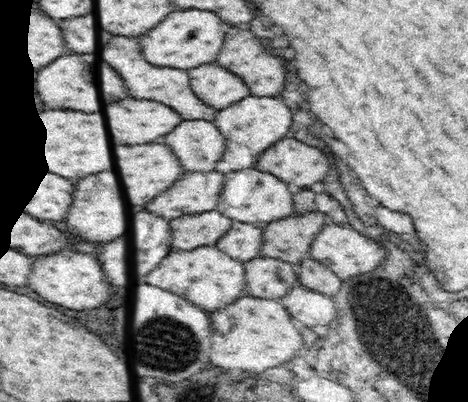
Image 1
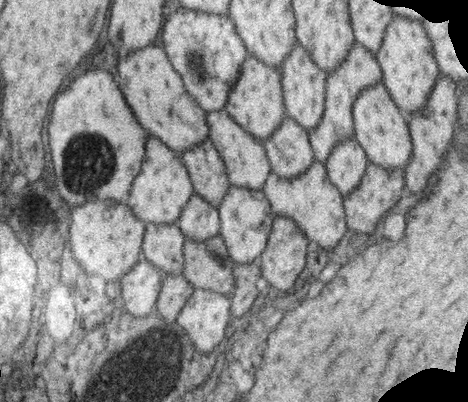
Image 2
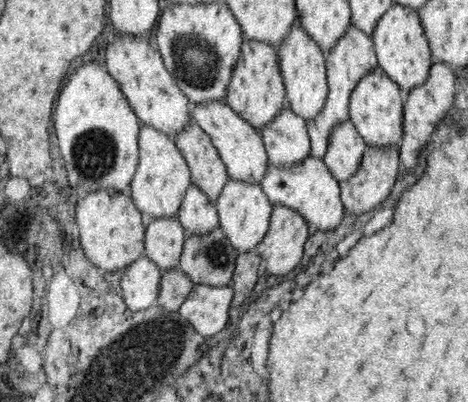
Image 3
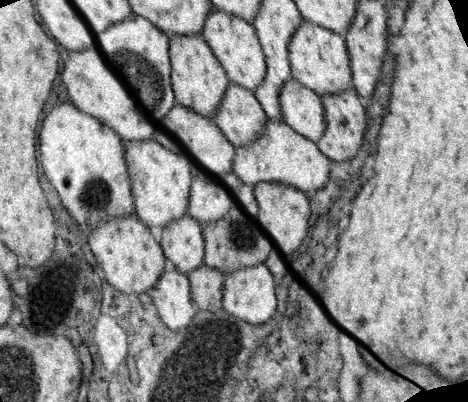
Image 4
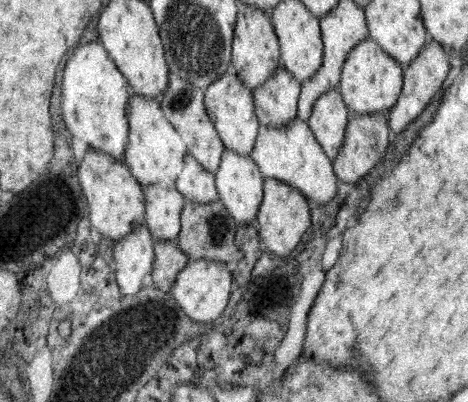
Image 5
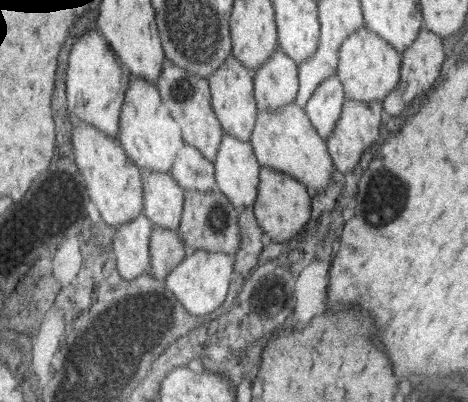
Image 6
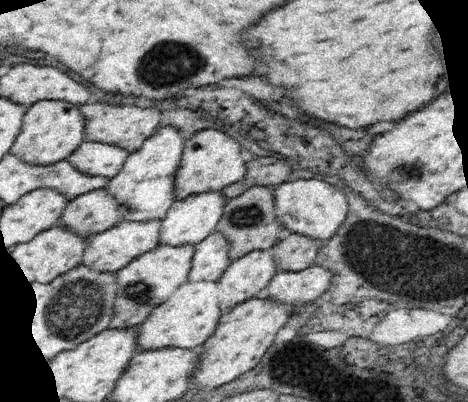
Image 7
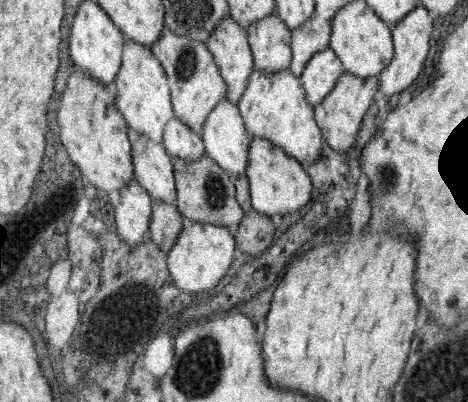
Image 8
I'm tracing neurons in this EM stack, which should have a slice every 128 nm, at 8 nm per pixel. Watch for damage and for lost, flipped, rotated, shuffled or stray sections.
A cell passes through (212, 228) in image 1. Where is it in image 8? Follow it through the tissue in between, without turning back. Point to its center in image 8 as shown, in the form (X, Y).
(196, 81)

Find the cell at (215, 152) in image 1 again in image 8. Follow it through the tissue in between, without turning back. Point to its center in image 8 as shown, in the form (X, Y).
(271, 39)

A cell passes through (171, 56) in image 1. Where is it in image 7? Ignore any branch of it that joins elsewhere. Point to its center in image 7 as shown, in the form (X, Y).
(51, 128)

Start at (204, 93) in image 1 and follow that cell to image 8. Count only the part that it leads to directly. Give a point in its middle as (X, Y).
(319, 78)

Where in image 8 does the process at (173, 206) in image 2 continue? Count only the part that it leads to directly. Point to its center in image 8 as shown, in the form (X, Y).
(143, 91)

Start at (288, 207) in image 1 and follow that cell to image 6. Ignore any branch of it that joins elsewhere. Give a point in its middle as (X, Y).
(238, 171)

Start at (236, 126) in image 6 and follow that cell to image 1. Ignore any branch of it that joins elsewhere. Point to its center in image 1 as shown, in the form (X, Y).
(198, 191)

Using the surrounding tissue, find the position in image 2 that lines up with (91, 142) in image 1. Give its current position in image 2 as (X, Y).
(267, 38)

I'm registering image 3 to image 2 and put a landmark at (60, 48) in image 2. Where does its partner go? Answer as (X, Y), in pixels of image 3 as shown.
(57, 54)

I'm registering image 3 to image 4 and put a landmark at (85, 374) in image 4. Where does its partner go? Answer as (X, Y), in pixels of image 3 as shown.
(28, 312)

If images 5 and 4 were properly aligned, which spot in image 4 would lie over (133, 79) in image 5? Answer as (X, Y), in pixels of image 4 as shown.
(108, 112)

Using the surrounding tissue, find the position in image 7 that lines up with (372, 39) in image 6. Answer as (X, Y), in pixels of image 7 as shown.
(33, 130)

